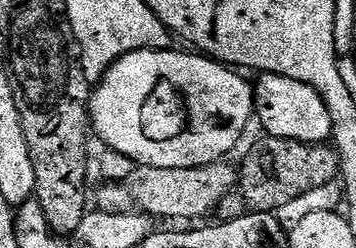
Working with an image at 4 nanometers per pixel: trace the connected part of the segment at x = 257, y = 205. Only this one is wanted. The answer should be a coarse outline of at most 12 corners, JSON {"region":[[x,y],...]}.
{"region":[[256,144],[220,219],[278,212],[339,178],[330,145]]}

